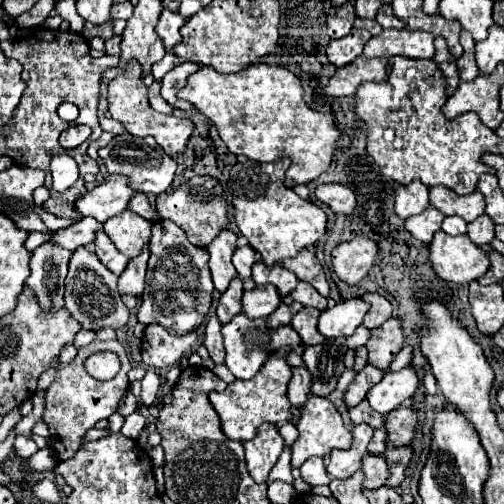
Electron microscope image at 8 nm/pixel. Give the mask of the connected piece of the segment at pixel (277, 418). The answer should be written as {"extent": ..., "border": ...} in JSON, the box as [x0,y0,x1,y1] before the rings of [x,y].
{"extent":[210,349,292,441],"border":[[[280,349],[280,351],[272,353],[272,357],[268,357],[268,361],[262,365],[262,369],[260,369],[260,373],[256,373],[256,377],[252,377],[248,381],[236,379],[222,393],[216,393],[216,391],[210,393],[210,403],[216,409],[216,413],[220,415],[222,431],[226,433],[226,437],[230,437],[234,441],[248,441],[248,439],[256,437],[256,429],[262,423],[282,425],[292,419],[292,413],[290,413],[292,405],[286,395],[286,387],[292,377],[292,369],[286,359],[288,359],[288,349]]]}

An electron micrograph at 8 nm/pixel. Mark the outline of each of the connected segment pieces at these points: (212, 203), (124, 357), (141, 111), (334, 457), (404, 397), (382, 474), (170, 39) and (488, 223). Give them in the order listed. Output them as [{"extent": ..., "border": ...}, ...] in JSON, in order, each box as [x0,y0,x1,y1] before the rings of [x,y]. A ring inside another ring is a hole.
[{"extent":[156,177,230,247],"border":[[[192,177],[186,183],[182,183],[180,187],[172,189],[170,193],[162,193],[156,197],[156,209],[160,213],[162,219],[170,219],[174,221],[178,227],[182,227],[188,235],[188,239],[198,245],[198,247],[208,247],[210,241],[214,237],[218,237],[218,233],[222,229],[228,229],[230,225],[230,217],[228,217],[228,201],[224,195],[224,189],[220,185],[218,179],[214,177]]]},{"extent":[44,339,130,461],"border":[[[118,339],[114,341],[92,341],[90,345],[82,347],[76,355],[76,359],[62,367],[56,375],[56,381],[48,387],[46,391],[46,411],[44,411],[44,423],[48,425],[50,429],[50,445],[52,449],[56,451],[58,459],[60,461],[66,461],[68,457],[72,457],[72,453],[76,453],[76,449],[80,449],[80,441],[82,441],[82,435],[96,425],[96,421],[100,419],[106,419],[110,417],[112,413],[116,413],[124,393],[128,391],[130,387],[130,381],[128,381],[128,371],[130,371],[130,359],[128,359],[128,353],[126,349],[120,345]],[[96,351],[114,351],[120,355],[120,361],[122,361],[122,367],[120,367],[120,373],[110,379],[110,381],[98,381],[94,377],[90,377],[86,371],[84,371],[84,359]]]},{"extent":[108,61,194,155],"border":[[[130,61],[124,69],[122,75],[118,75],[116,79],[112,79],[108,83],[108,111],[114,119],[122,121],[126,131],[132,133],[134,137],[148,137],[152,135],[156,139],[156,143],[168,153],[168,155],[178,155],[188,139],[194,133],[194,123],[186,117],[174,117],[174,115],[162,115],[158,111],[154,111],[148,103],[148,95],[146,95],[146,85],[142,81],[142,67],[138,61]]]},{"extent":[328,423,374,477],"border":[[[366,423],[356,425],[352,429],[354,443],[350,449],[334,449],[328,457],[328,475],[330,477],[352,477],[356,471],[362,469],[362,457],[368,453],[368,443],[374,435],[374,429]]]},{"extent":[366,365,418,415],"border":[[[408,365],[400,371],[386,371],[382,381],[370,389],[366,399],[370,401],[370,407],[382,415],[394,411],[396,407],[408,403],[416,389],[418,389],[418,375],[416,367]]]},{"extent":[362,453,390,489],"border":[[[368,453],[368,457],[364,457],[364,469],[362,471],[366,473],[366,481],[364,481],[366,489],[378,489],[390,477],[390,467],[388,467],[384,455]]]},{"extent":[156,9,184,51],"border":[[[168,9],[162,11],[160,21],[156,25],[156,33],[160,35],[160,39],[164,41],[164,47],[168,51],[172,51],[174,45],[178,45],[182,41],[182,35],[180,35],[182,25],[184,25],[184,17],[180,13],[172,13]]]},{"extent":[468,213,496,245],"border":[[[484,213],[476,221],[468,223],[468,237],[476,245],[488,245],[494,239],[494,227],[496,227],[496,223],[492,223],[492,219]]]}]

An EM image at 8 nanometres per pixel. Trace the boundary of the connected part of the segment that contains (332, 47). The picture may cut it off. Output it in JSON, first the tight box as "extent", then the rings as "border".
{"extent":[326,29,370,67],"border":[[[354,29],[352,33],[348,33],[348,37],[332,39],[326,49],[328,61],[334,63],[336,67],[348,65],[348,61],[354,61],[358,55],[362,55],[368,39],[370,39],[370,33],[366,29]]]}

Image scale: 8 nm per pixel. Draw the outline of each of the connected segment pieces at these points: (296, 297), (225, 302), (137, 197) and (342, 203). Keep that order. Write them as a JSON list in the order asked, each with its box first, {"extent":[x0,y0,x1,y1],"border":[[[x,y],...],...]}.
[{"extent":[282,281,326,311],"border":[[[298,281],[298,287],[292,291],[292,293],[288,293],[286,297],[282,297],[282,301],[284,303],[292,303],[292,301],[298,301],[298,303],[302,303],[304,307],[316,307],[316,309],[320,309],[320,311],[324,311],[326,309],[326,299],[312,287],[312,285],[308,285],[308,283],[304,283],[304,281]]]},{"extent":[218,277,242,323],"border":[[[236,277],[232,279],[230,287],[222,293],[220,297],[220,303],[218,303],[218,319],[222,323],[228,323],[236,313],[242,311],[242,281]]]},{"extent":[128,193,156,221],"border":[[[134,193],[128,209],[132,209],[134,213],[138,213],[140,217],[144,217],[148,221],[156,219],[156,209],[150,205],[150,201],[148,201],[148,197],[144,193]]]},{"extent":[316,183,356,215],"border":[[[330,183],[330,185],[318,185],[316,189],[316,197],[330,205],[334,213],[342,213],[342,215],[350,215],[356,207],[356,197],[354,193],[344,187],[344,185],[336,185],[336,183]]]}]

